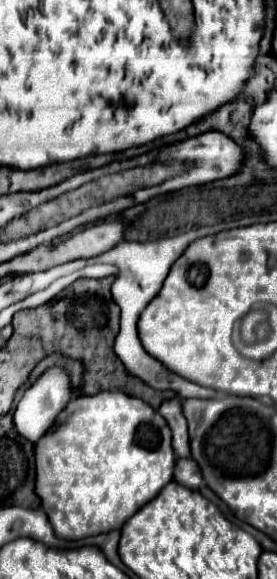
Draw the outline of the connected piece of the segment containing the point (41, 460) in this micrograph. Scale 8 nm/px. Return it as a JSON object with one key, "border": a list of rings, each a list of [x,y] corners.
{"border":[[[99,392],[95,396],[79,396],[69,404],[59,422],[37,442],[35,464],[35,492],[41,498],[55,534],[79,540],[125,524],[145,502],[155,498],[163,486],[173,480],[175,454],[167,422],[163,422],[147,402],[123,392]]]}

